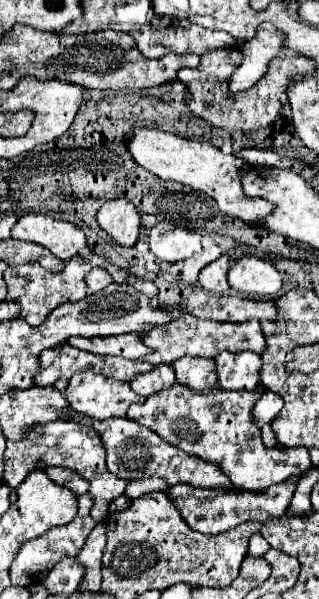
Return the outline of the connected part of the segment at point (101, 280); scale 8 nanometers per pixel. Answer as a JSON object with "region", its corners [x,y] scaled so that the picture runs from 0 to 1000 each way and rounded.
{"region":[[[301,446],[301,449],[288,449],[288,452],[276,456],[270,472],[276,472],[282,489],[307,489],[307,486],[320,486],[332,476],[351,472],[351,459],[345,459],[332,449]]]}

